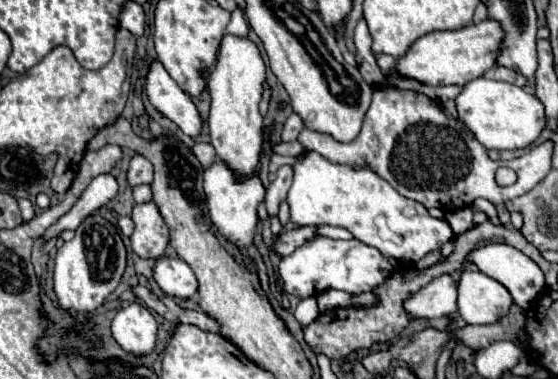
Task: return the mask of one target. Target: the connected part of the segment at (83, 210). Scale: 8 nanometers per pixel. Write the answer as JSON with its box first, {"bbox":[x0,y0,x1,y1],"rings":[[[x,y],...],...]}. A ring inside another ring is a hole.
{"bbox":[43,174,117,238],"rings":[[[99,174],[91,180],[91,184],[83,190],[81,198],[77,200],[77,204],[59,218],[59,222],[55,226],[51,226],[43,238],[53,238],[59,236],[63,230],[75,230],[89,214],[97,212],[101,206],[105,206],[111,198],[117,196],[117,180],[113,174]]]}

